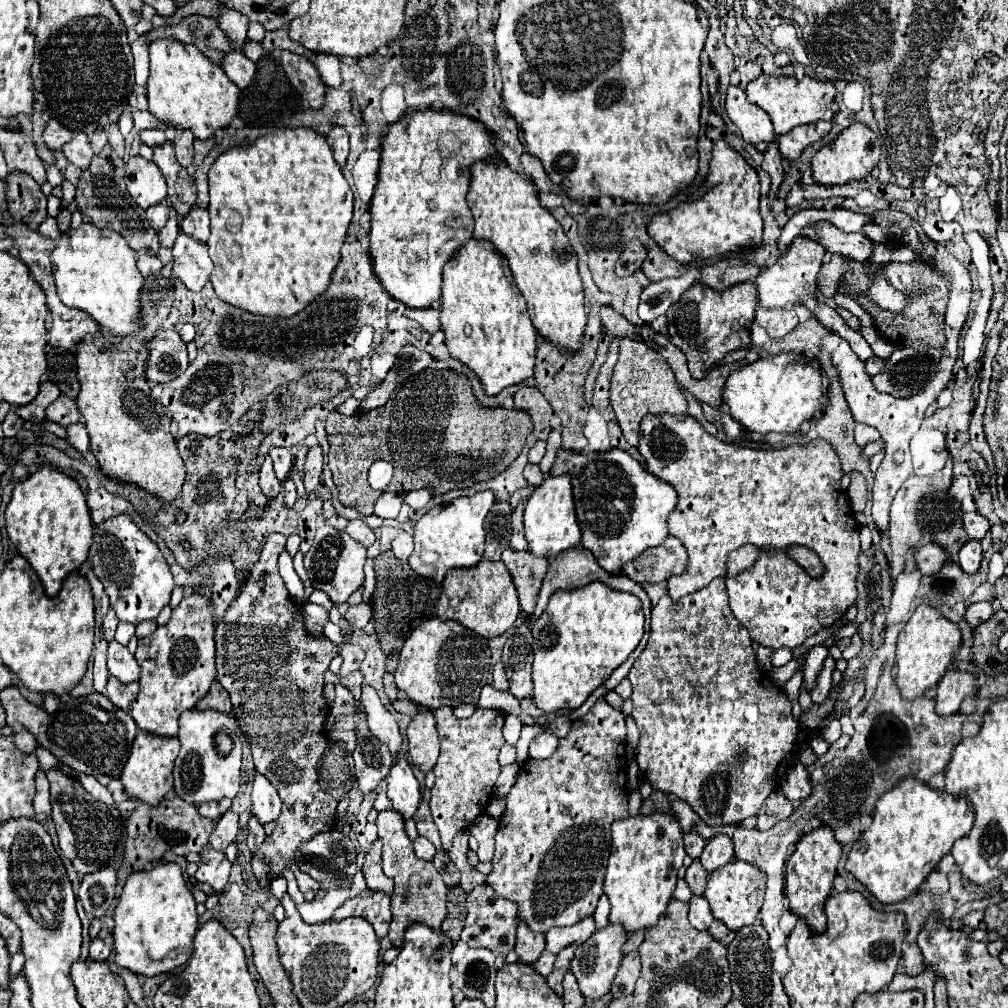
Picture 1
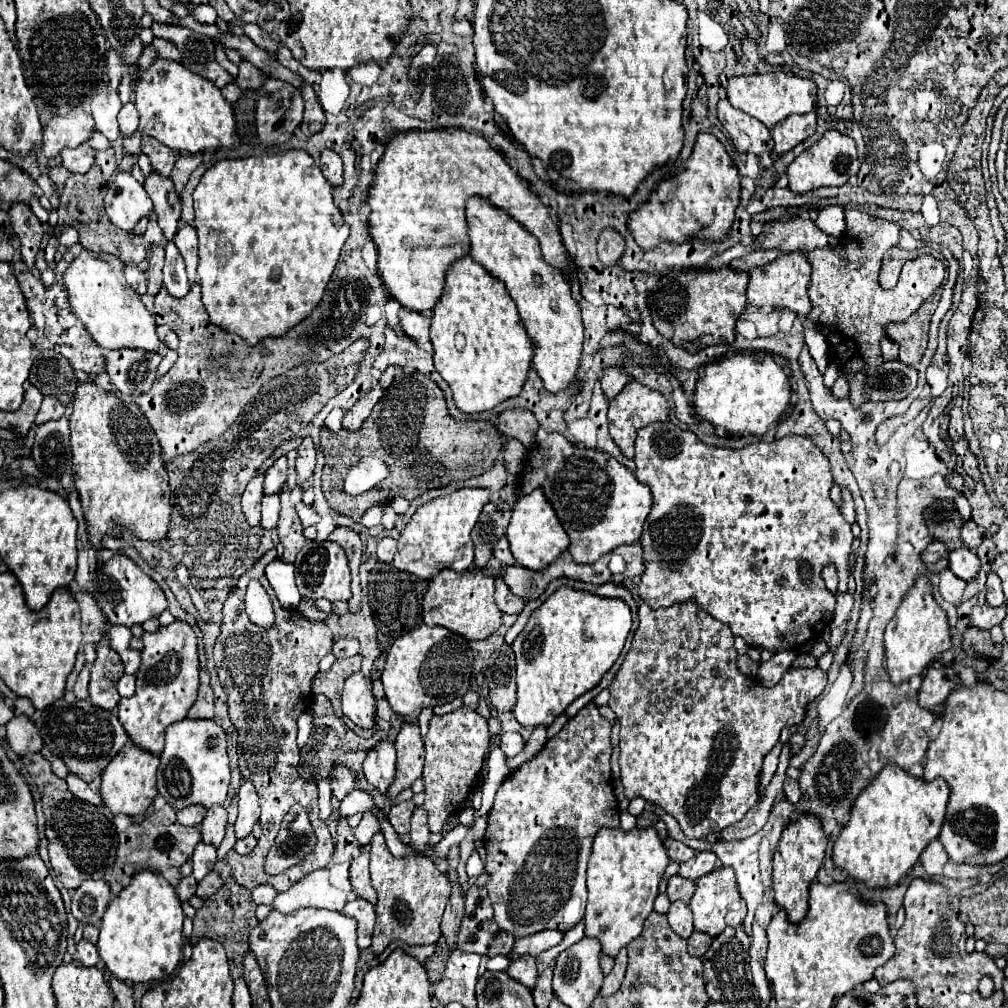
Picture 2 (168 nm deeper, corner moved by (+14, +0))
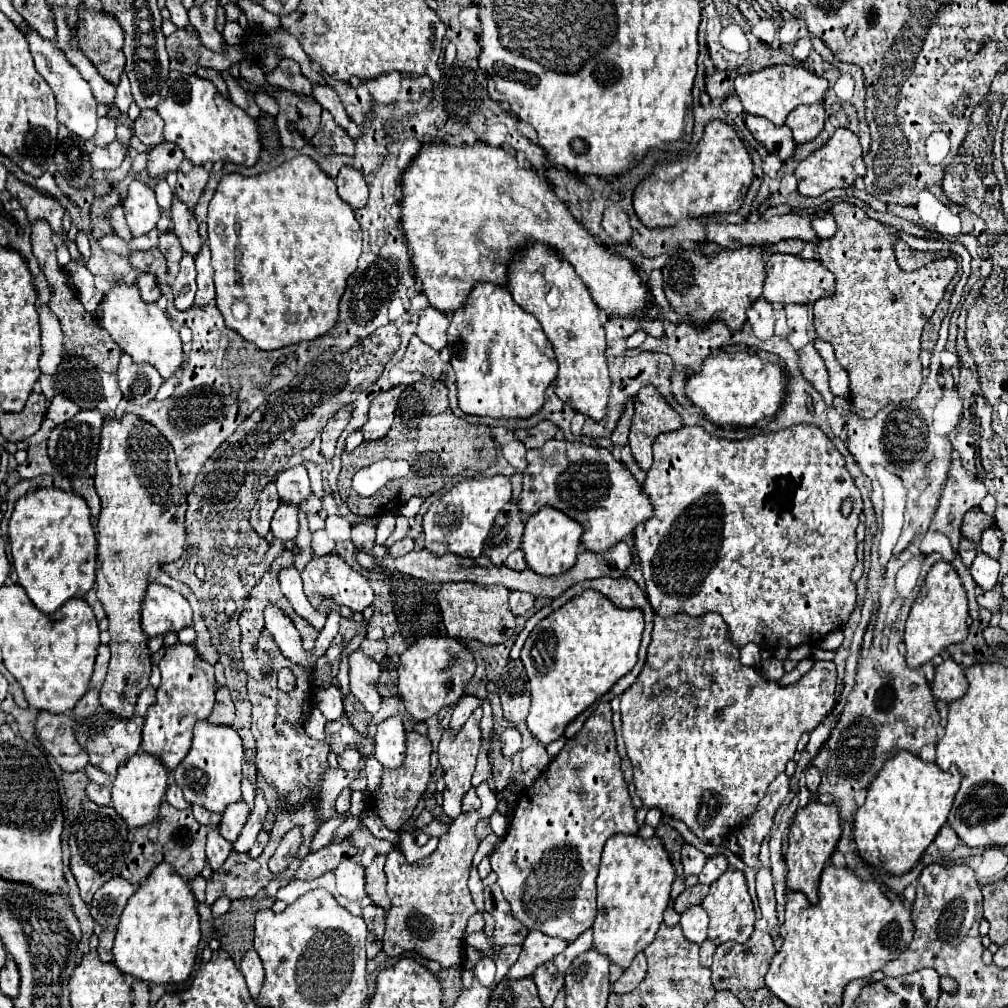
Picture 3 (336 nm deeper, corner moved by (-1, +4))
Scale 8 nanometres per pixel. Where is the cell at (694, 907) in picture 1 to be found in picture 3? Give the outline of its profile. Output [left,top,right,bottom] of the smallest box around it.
[680,906,708,944]

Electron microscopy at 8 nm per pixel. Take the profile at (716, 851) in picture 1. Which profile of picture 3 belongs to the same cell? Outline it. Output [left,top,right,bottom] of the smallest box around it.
[698,854,728,886]

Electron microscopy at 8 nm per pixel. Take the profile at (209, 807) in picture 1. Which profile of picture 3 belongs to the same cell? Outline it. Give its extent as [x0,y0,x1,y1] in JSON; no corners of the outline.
[192,806,222,826]

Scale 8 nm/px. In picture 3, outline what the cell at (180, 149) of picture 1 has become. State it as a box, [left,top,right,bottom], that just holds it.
[146,142,184,178]

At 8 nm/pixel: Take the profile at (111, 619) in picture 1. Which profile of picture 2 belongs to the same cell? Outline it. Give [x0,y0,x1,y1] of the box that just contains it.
[75,594,107,644]

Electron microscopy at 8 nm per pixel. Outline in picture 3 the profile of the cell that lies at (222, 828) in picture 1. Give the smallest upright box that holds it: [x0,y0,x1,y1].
[220,800,250,842]

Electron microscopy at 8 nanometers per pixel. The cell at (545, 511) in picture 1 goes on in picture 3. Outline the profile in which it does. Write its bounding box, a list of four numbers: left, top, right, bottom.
[520,506,582,576]

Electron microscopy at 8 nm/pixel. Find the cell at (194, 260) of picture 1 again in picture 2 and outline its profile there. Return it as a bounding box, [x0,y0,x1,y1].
[163,240,189,298]

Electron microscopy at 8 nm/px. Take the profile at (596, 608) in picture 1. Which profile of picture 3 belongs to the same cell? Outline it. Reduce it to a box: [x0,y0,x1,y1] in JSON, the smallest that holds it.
[520,592,644,746]

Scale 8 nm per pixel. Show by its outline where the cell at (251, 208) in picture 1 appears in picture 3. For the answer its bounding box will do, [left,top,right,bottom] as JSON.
[208,156,362,350]

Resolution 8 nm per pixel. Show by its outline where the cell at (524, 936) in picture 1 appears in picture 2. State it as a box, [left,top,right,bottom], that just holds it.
[507,956,537,988]

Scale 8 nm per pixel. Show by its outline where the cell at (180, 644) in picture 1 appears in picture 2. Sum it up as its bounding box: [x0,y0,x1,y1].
[119,620,199,756]

